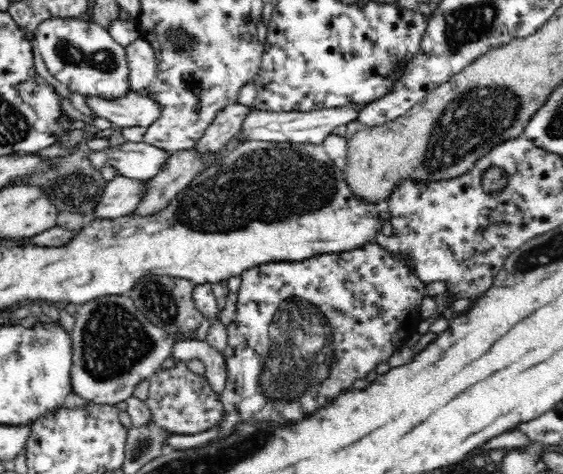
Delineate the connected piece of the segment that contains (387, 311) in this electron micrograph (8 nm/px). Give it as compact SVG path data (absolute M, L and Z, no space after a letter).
M381 240L368 242L362 248L354 248L348 252L332 252L332 254L318 254L306 260L298 262L280 262L260 264L254 268L249 268L241 274L241 284L237 292L238 304L236 306L236 318L232 324L228 324L226 331L228 334L228 343L222 351L224 361L226 361L226 384L222 394L220 395L223 404L224 416L219 424L206 432L194 435L178 435L172 433L172 436L166 440L165 449L188 450L188 448L202 448L206 444L222 441L233 434L233 431L240 425L240 422L254 422L260 420L272 421L274 426L280 422L282 425L296 424L300 420L304 420L306 416L314 414L318 408L330 404L338 394L342 394L344 390L353 390L352 384L355 380L366 378L369 372L375 370L378 364L388 363L390 357L402 345L410 344L416 337L416 329L422 321L420 316L420 307L422 301L428 296L426 284L422 282L402 260L398 260L391 251L381 246Z

